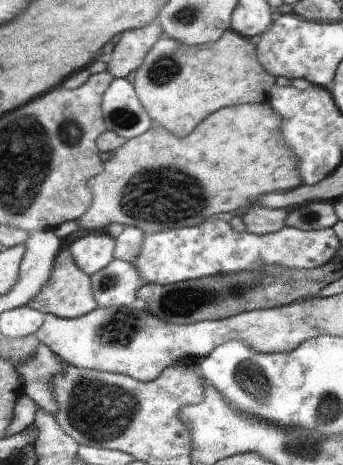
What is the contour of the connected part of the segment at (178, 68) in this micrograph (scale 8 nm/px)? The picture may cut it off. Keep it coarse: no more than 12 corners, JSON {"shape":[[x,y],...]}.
{"shape":[[232,29],[205,45],[162,35],[135,73],[153,123],[189,135],[275,79]]}

